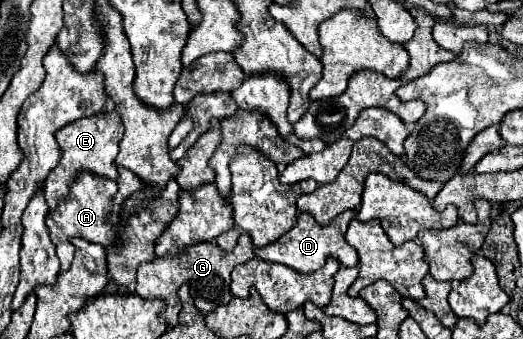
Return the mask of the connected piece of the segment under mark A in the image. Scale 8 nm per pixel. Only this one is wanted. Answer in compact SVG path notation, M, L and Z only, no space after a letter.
M79 172L77 182L71 184L69 200L61 202L55 212L47 214L47 228L53 238L53 244L57 246L57 256L61 260L61 272L65 272L73 260L73 244L69 238L85 238L101 246L113 244L115 228L113 228L113 222L107 220L107 216L113 210L115 192L117 192L117 182L89 174L89 172Z

